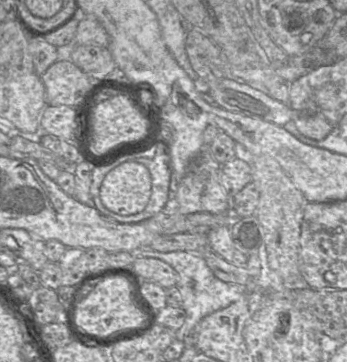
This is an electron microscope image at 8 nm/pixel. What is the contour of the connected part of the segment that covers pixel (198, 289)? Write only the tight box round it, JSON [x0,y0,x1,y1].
[131,247,246,346]

